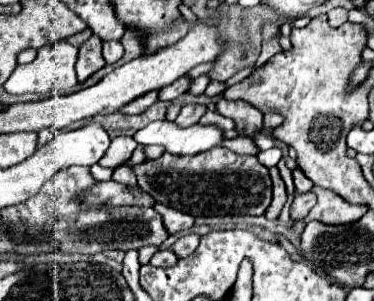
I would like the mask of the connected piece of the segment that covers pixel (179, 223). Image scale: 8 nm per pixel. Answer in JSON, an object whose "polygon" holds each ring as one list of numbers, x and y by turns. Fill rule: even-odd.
{"polygon":[[153,206,161,216,163,216,163,222,165,222,165,228,169,230,169,234,175,234,175,232,181,232,181,230,187,230,195,224,195,218,189,216,189,214,183,214,179,210,173,210,169,206]]}

